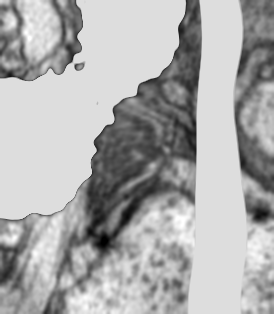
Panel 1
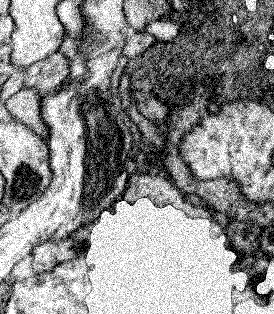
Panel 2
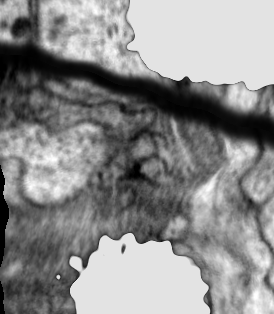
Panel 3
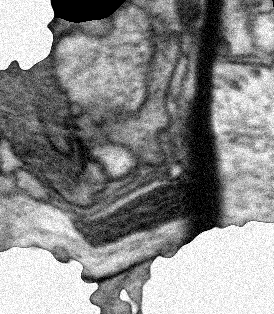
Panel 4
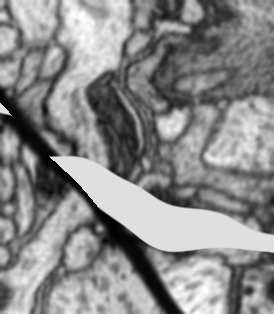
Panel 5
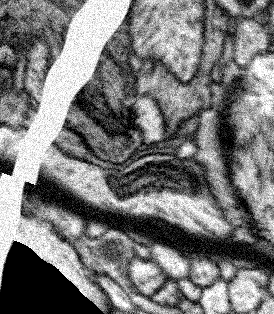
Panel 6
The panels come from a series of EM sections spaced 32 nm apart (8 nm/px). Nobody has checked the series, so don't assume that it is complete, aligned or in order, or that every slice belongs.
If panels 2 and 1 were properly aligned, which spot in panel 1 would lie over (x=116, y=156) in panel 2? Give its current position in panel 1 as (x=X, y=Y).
(x=145, y=146)

